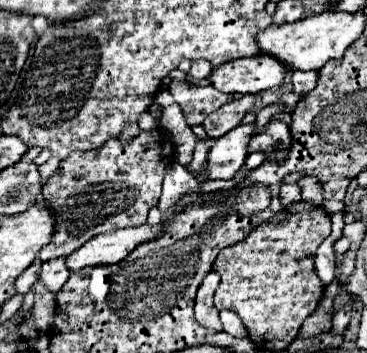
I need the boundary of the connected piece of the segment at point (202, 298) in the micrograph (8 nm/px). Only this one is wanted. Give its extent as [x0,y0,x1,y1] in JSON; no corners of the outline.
[194,270,222,332]

